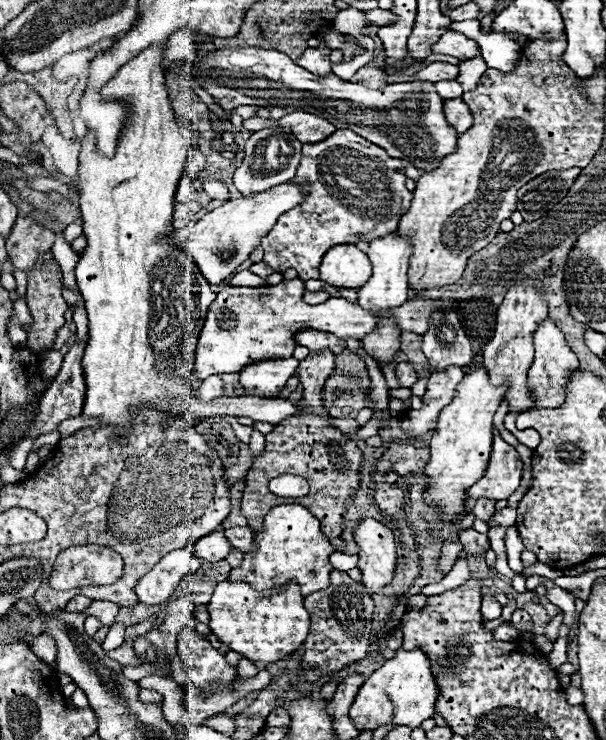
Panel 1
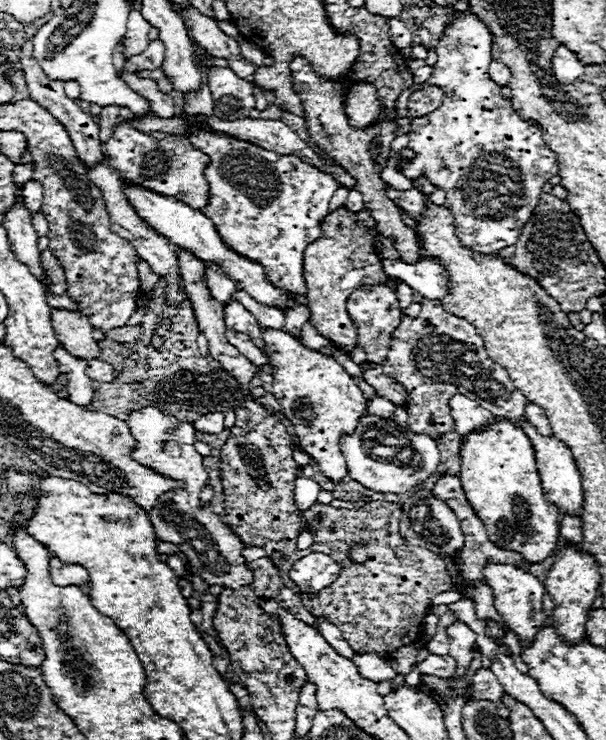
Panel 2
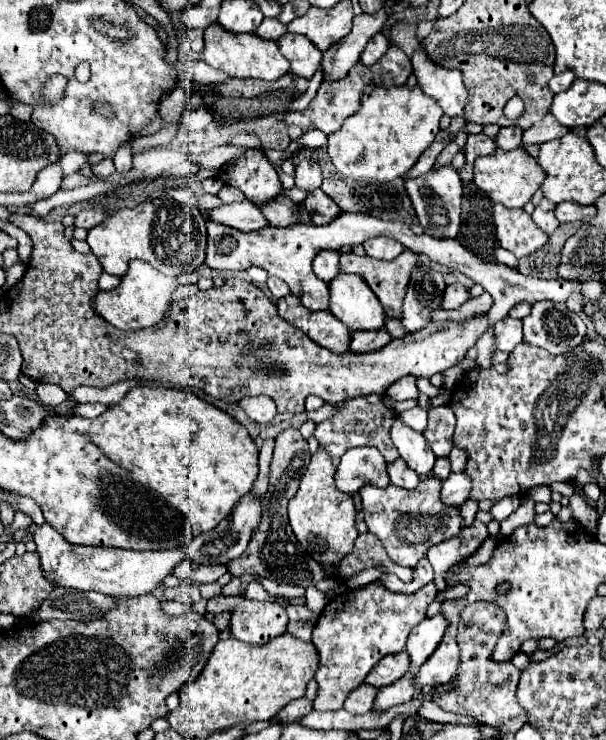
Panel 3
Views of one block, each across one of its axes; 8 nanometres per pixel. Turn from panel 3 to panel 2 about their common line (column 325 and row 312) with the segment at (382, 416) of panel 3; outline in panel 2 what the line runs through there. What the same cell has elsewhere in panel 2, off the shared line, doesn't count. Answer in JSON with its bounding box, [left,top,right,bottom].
[384,300,528,438]

